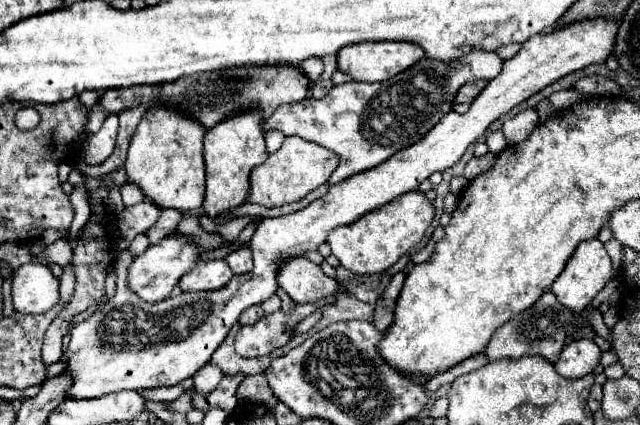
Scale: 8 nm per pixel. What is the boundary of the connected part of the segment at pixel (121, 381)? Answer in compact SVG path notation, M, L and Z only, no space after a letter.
M601 16L585 18L529 38L511 60L505 60L499 76L485 86L465 114L451 110L419 142L407 150L399 150L399 154L387 158L387 162L375 166L375 170L353 174L345 182L331 186L323 198L311 202L303 210L287 216L263 218L255 236L251 238L255 268L247 274L233 276L231 282L219 290L181 294L179 298L167 298L155 304L143 302L137 298L137 294L127 290L125 280L133 254L123 250L115 264L115 296L103 300L87 320L73 324L69 330L69 344L61 356L61 360L65 360L63 374L71 376L71 388L65 392L65 398L101 398L119 390L175 386L185 378L191 378L211 360L211 354L223 342L239 314L249 306L265 302L265 298L277 292L279 284L275 274L279 260L303 256L307 250L317 250L333 228L355 222L363 214L377 210L407 190L417 190L419 184L433 172L443 172L457 164L467 146L473 144L499 116L555 80L591 64L605 62L613 52L619 22L621 20L617 18Z

